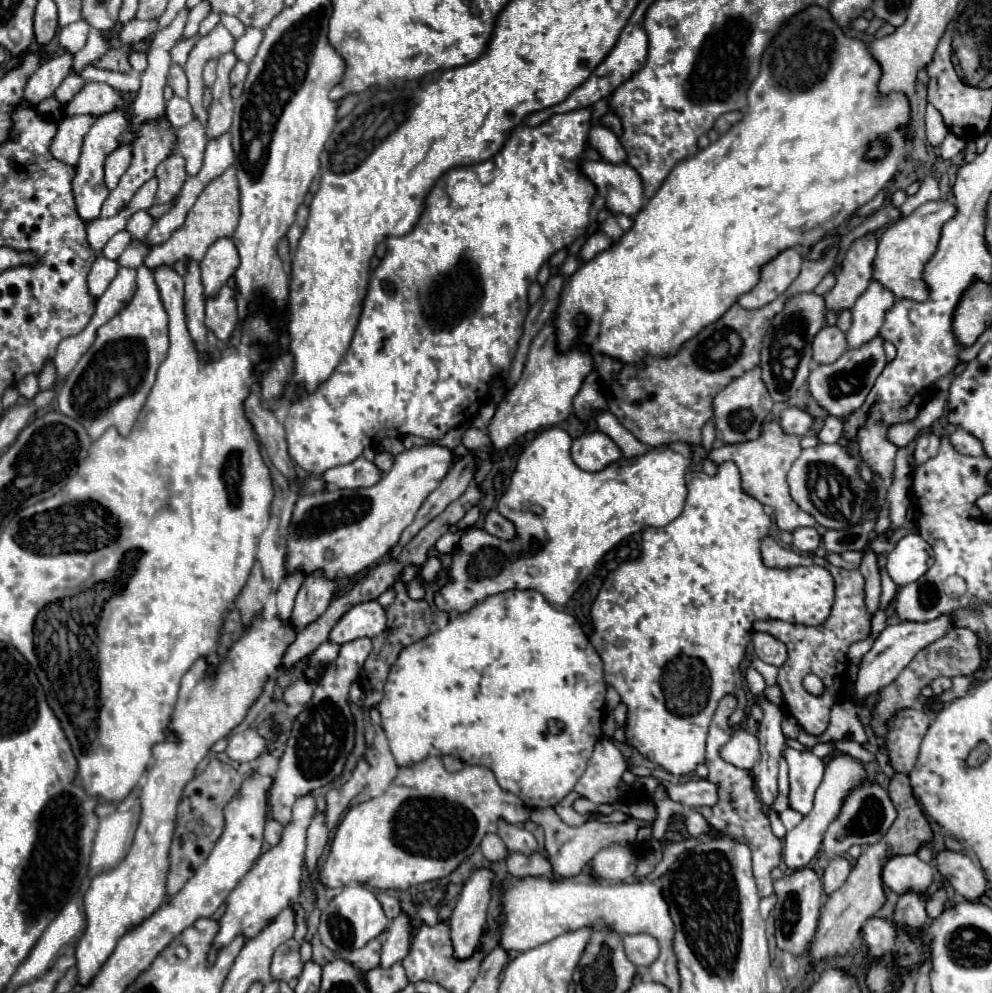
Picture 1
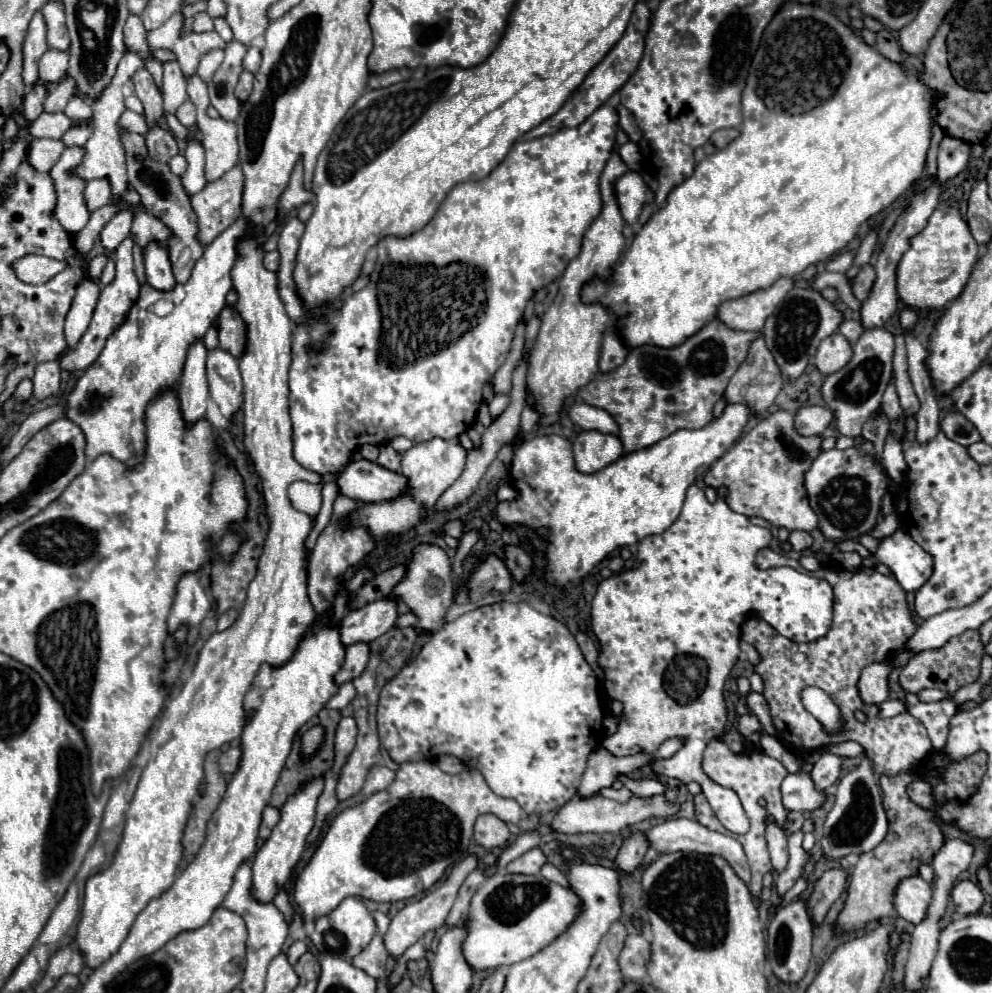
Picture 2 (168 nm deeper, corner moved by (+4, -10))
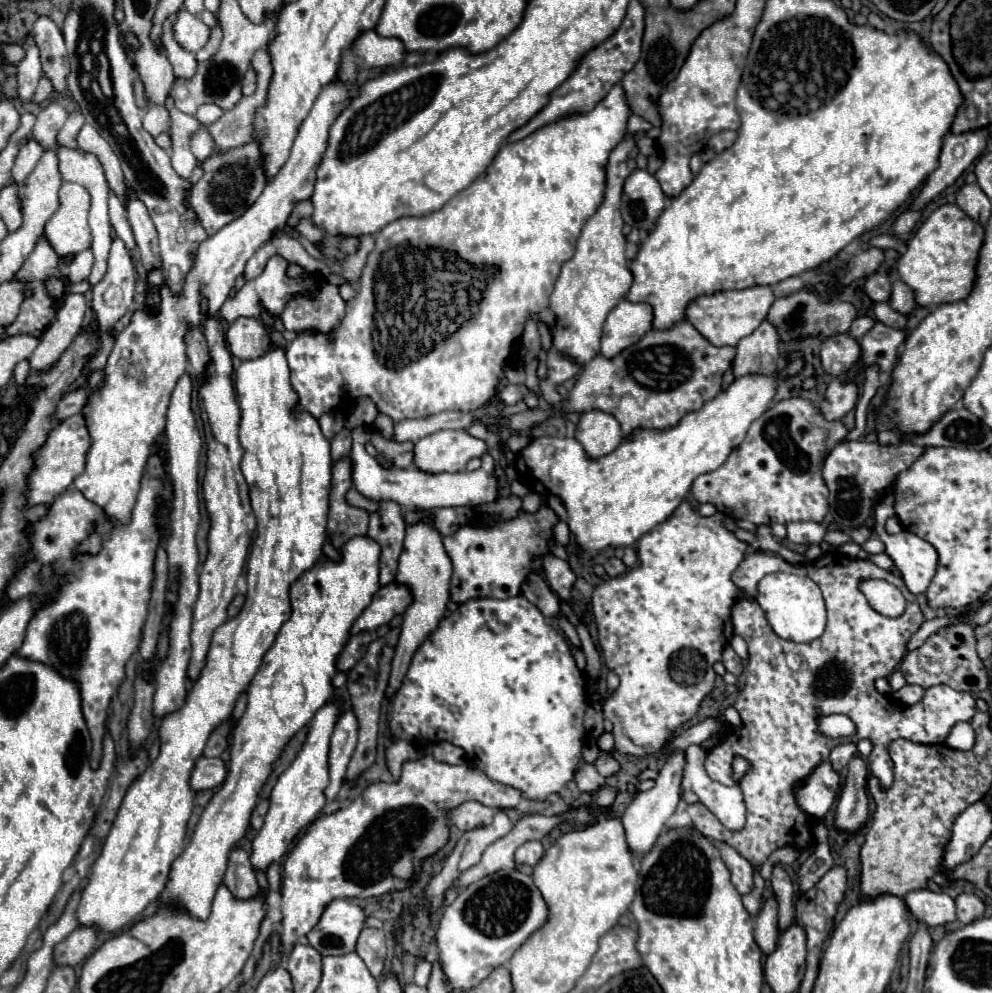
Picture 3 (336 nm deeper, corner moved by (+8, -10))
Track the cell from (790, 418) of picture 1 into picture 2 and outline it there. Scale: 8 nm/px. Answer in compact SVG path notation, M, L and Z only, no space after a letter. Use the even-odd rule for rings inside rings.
M806 406L796 412L796 430L804 436L822 434L832 422L832 412L826 406Z

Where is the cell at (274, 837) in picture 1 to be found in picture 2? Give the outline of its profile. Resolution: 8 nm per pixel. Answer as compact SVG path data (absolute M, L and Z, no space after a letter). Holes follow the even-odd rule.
M266 806L264 814L262 814L262 824L260 824L260 838L266 840L272 832L272 828L276 826L276 822L280 820L280 810L274 806Z

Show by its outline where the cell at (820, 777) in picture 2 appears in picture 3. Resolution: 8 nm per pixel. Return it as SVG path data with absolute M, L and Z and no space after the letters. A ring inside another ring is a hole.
M840 744L840 746L836 746L836 748L830 752L828 762L832 764L832 768L834 768L836 772L840 772L842 768L848 766L848 762L850 762L850 758L852 758L854 754L856 754L856 744Z

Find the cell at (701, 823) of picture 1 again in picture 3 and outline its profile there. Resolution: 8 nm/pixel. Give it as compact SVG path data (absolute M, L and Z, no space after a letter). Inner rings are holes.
M720 842L720 854L724 864L728 866L730 874L732 874L732 884L740 894L748 894L752 890L752 866L748 864L748 860L744 860L730 844Z

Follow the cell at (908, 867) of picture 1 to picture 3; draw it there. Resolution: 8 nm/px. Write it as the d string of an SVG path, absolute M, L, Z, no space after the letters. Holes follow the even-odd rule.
M928 888L912 890L904 896L904 902L910 914L928 926L948 924L956 920L956 906L954 900L944 892L932 892Z

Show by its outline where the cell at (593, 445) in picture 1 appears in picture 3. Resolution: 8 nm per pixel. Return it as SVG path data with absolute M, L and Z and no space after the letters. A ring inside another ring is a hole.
M590 410L584 412L576 424L576 440L584 446L586 456L596 460L620 446L622 430L612 414Z

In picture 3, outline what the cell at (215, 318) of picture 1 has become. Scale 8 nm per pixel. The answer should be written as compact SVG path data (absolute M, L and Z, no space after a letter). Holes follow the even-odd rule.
M240 318L232 322L226 332L226 346L230 354L240 360L252 360L256 356L262 356L270 342L286 346L286 340L280 332L268 332L264 324L260 324L260 320L256 318Z

